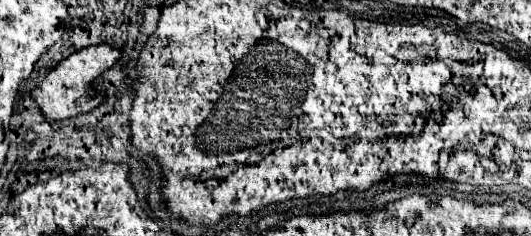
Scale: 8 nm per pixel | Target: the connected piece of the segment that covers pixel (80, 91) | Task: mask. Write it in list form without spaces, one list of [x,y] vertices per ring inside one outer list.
[[[100,43],[100,45],[78,49],[70,57],[62,59],[44,77],[44,81],[40,83],[40,87],[32,91],[32,97],[38,103],[38,107],[44,113],[44,117],[52,119],[52,121],[68,119],[68,117],[78,117],[82,113],[88,113],[88,111],[92,111],[94,107],[98,107],[104,101],[104,93],[96,93],[94,91],[94,81],[104,71],[108,71],[118,59],[120,59],[120,51],[114,49],[108,43]]]

